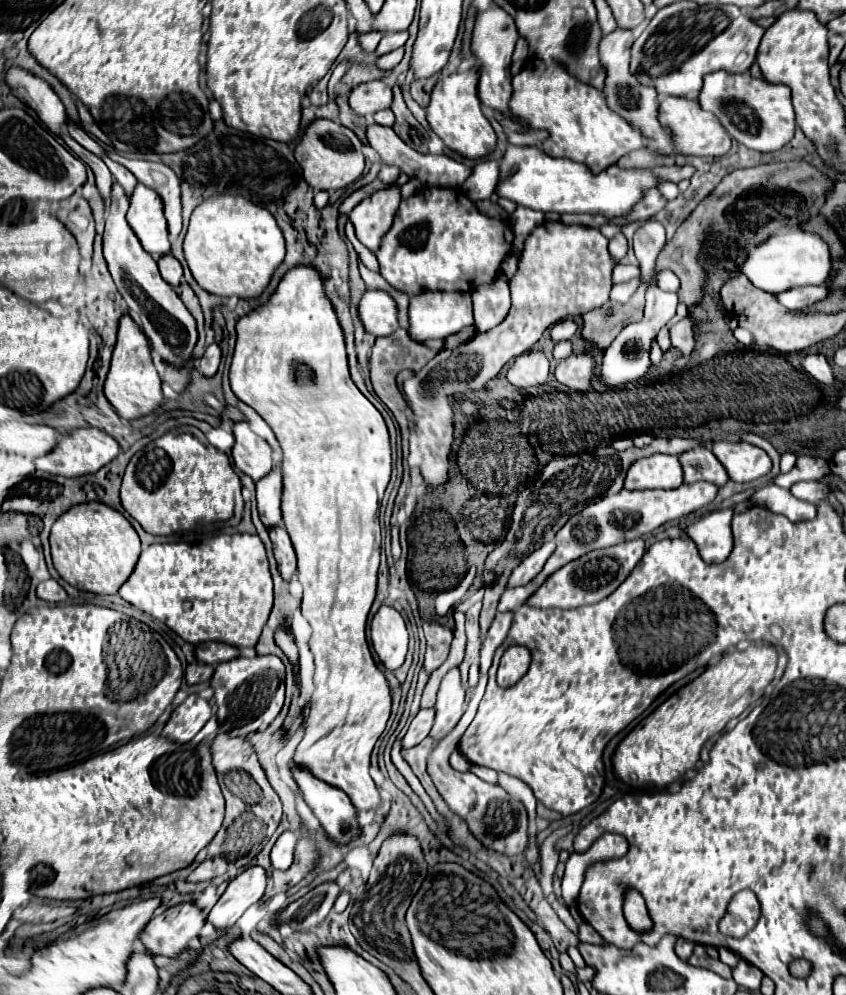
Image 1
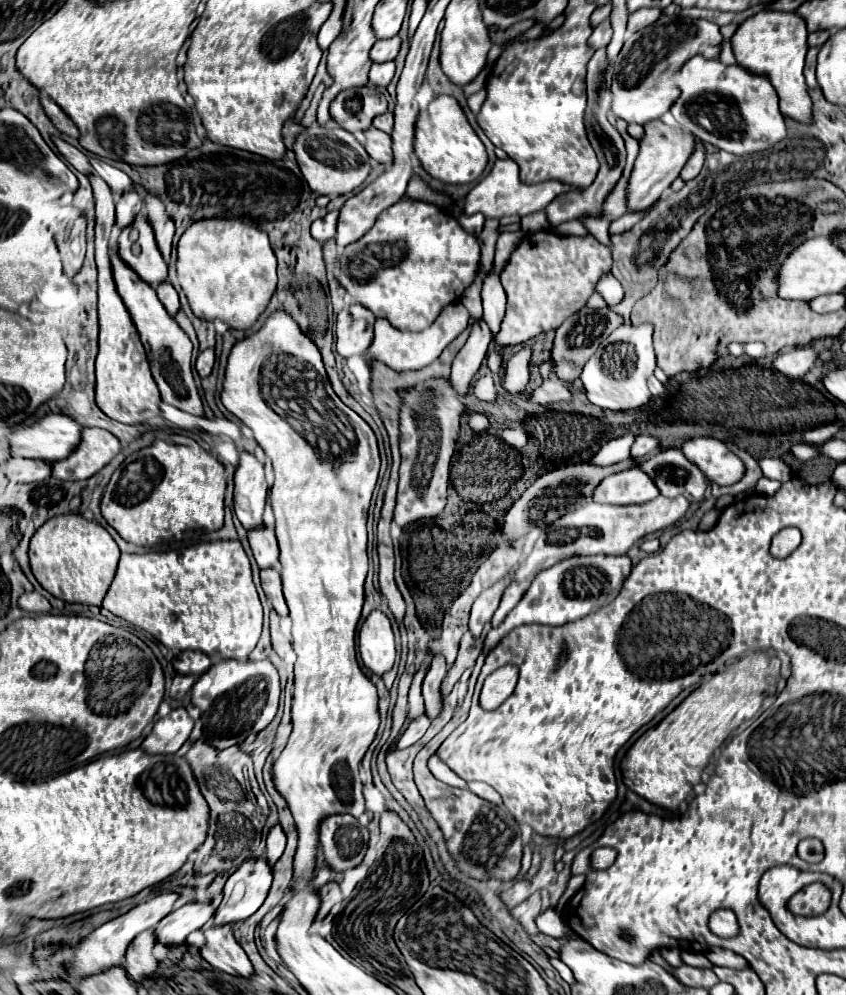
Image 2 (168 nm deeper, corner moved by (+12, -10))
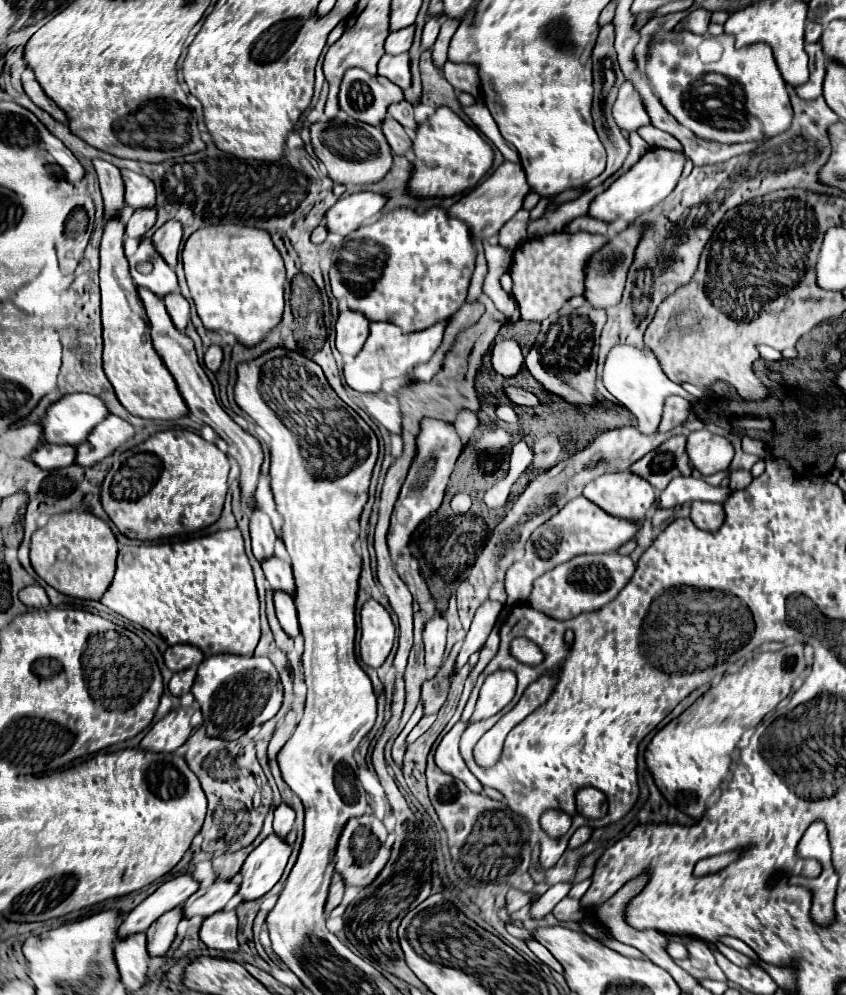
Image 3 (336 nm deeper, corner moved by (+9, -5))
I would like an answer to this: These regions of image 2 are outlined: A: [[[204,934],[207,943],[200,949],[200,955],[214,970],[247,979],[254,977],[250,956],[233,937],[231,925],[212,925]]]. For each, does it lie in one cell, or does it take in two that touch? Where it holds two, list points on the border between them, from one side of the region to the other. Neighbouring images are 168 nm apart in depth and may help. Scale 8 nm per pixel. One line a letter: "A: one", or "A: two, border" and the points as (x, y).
A: one

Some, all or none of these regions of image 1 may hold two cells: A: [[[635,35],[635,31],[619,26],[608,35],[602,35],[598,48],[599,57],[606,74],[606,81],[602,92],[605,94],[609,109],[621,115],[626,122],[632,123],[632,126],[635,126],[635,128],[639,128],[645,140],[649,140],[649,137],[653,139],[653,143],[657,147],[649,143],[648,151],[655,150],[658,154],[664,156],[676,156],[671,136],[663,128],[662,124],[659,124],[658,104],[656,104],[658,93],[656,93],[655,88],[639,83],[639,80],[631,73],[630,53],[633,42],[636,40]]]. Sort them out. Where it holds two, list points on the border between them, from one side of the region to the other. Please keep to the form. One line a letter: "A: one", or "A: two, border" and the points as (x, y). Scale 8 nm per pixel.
A: one

